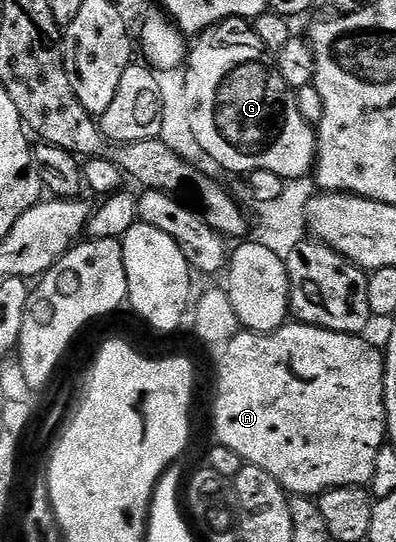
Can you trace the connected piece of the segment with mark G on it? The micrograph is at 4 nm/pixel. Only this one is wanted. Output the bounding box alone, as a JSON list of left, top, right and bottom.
[183,29,317,180]

